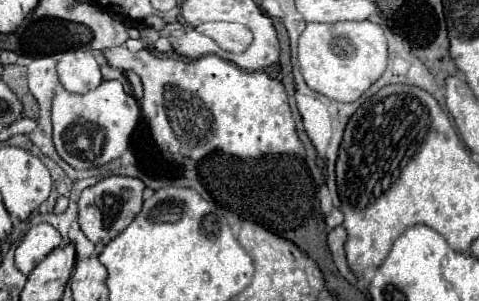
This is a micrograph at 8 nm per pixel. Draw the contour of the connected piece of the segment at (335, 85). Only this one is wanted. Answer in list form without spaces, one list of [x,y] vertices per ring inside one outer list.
[[[337,21],[337,23],[307,23],[299,35],[297,59],[305,83],[341,103],[357,101],[385,71],[387,37],[379,23],[373,21]]]

